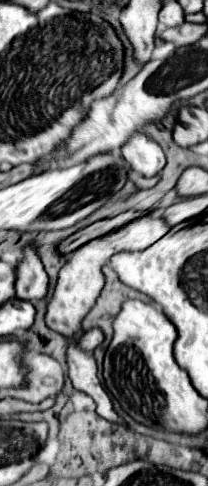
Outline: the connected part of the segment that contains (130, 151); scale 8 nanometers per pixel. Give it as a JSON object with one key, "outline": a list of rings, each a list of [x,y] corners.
{"outline":[[[142,132],[134,134],[122,146],[122,156],[134,170],[146,178],[156,176],[166,164],[162,148],[152,138],[144,136]]]}

